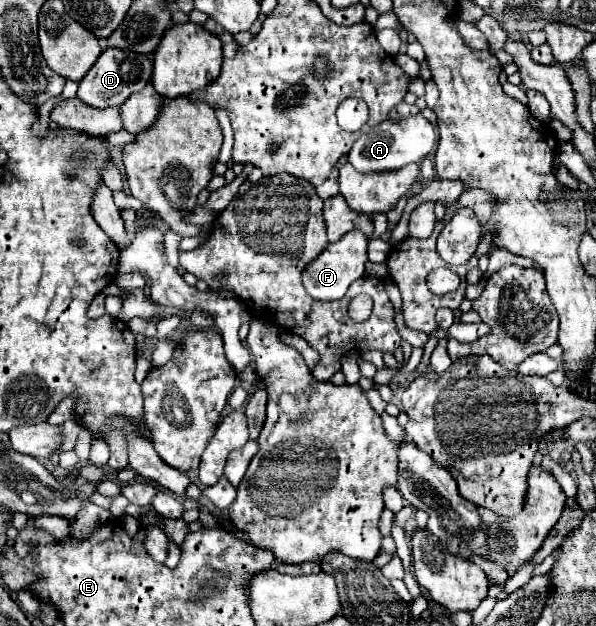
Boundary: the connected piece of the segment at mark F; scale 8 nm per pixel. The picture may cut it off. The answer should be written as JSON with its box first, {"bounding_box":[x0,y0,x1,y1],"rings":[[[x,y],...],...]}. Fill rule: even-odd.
{"bounding_box":[303,232,367,302],"rings":[[[347,232],[339,242],[329,244],[305,270],[303,274],[303,284],[305,290],[315,298],[315,300],[323,300],[323,302],[331,302],[331,300],[341,300],[347,292],[347,288],[351,286],[351,282],[355,282],[357,278],[361,278],[365,274],[365,262],[367,262],[367,236],[363,232]]]}

